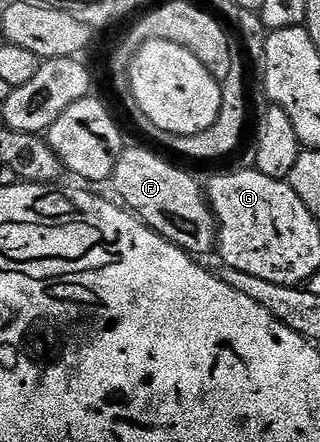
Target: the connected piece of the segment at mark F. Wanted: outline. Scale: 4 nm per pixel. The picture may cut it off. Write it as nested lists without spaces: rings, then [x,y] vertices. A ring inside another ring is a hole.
[[[131,146],[120,151],[110,179],[110,186],[116,189],[115,197],[167,242],[174,243],[193,256],[208,254],[211,250],[213,253],[218,246],[216,217],[208,205],[201,183],[199,186],[186,171],[171,166],[167,162],[169,159],[155,149],[143,150],[140,146]]]

